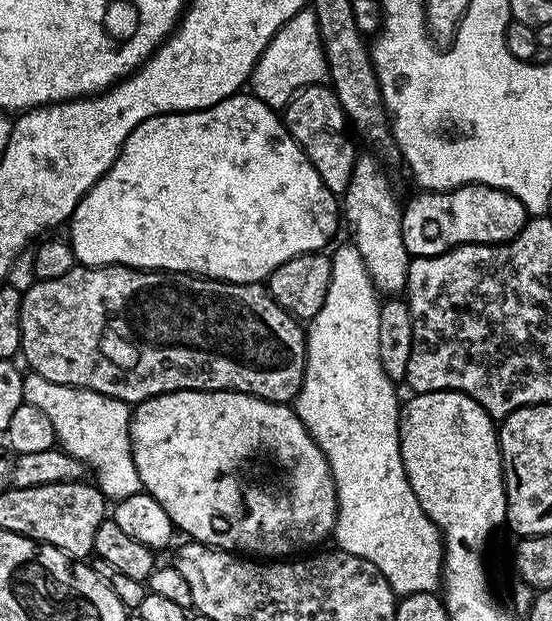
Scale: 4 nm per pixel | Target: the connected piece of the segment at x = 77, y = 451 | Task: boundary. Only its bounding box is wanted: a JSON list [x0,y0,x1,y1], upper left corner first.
[23,372,144,503]

